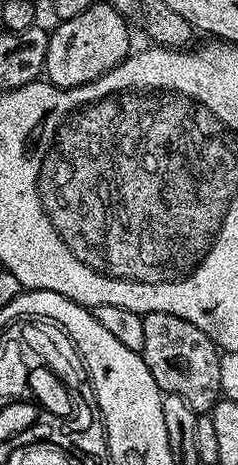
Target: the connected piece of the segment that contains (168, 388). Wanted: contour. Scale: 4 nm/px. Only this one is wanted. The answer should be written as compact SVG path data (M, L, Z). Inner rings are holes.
M147 311L142 315L144 321L144 349L142 360L148 365L148 373L156 381L163 393L184 397L193 411L209 413L218 402L220 389L219 348L192 321L176 317L172 313Z

